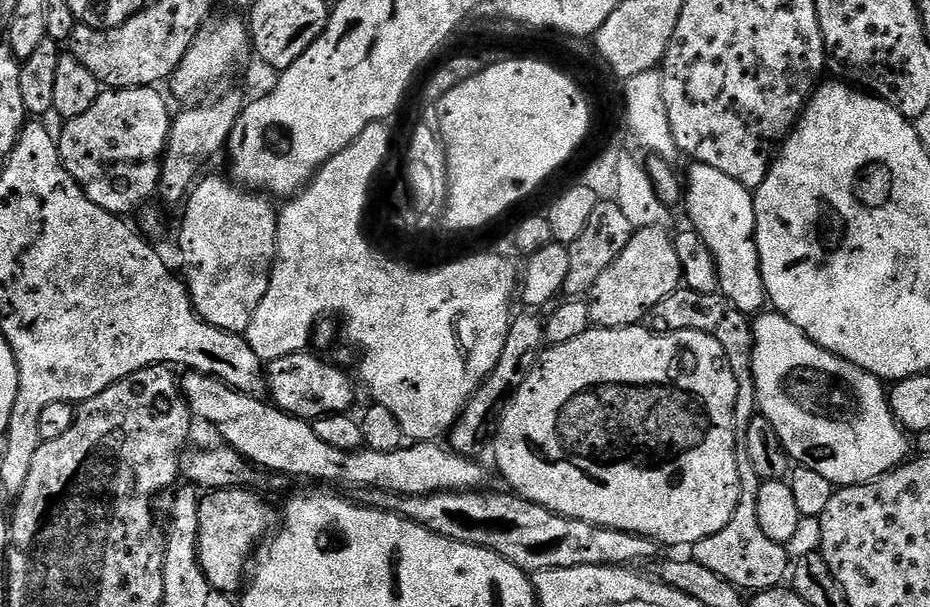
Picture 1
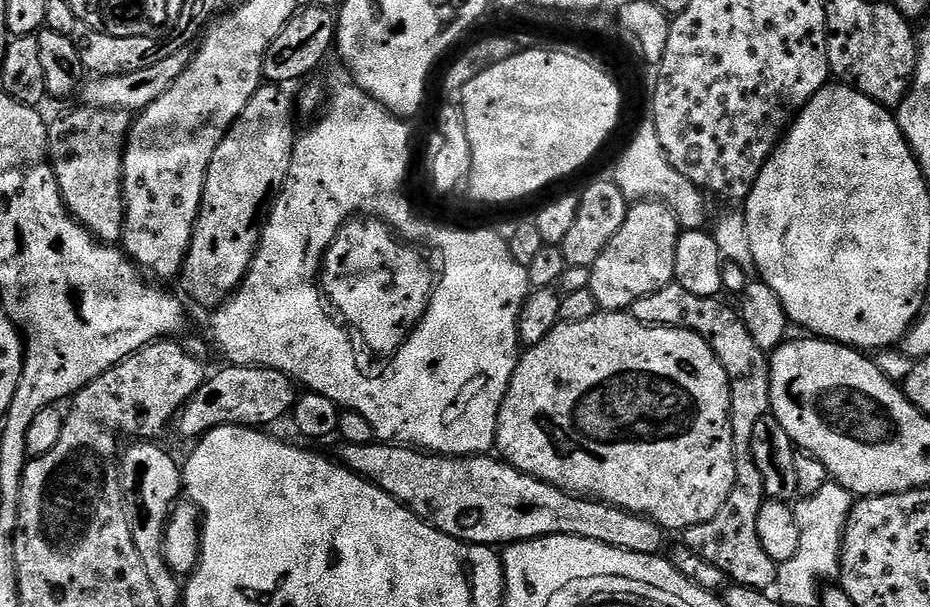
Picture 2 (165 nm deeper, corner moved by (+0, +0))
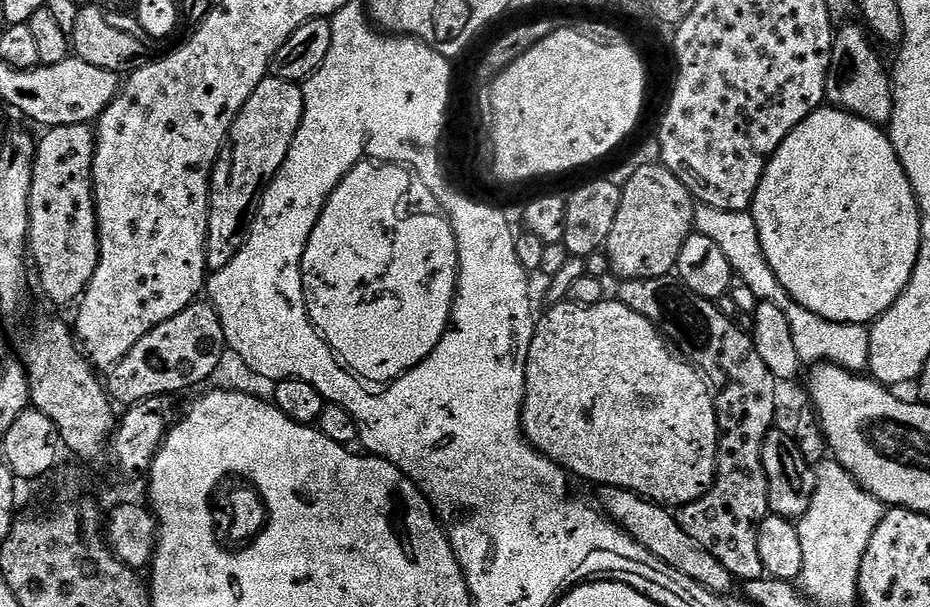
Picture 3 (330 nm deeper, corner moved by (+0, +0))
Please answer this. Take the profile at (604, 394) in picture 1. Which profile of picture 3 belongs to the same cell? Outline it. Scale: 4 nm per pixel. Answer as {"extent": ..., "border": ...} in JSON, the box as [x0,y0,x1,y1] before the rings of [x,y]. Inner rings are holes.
{"extent":[520,298,720,506],"border":[[[606,298],[601,304],[594,306],[561,302],[551,305],[547,310],[549,312],[544,317],[541,315],[536,321],[536,329],[530,342],[530,354],[526,362],[526,394],[524,409],[520,415],[524,437],[543,456],[560,465],[565,472],[573,477],[581,476],[584,480],[593,480],[596,486],[625,488],[638,493],[639,496],[645,496],[655,504],[665,506],[673,506],[672,504],[683,506],[702,498],[712,489],[712,483],[716,480],[716,451],[720,441],[720,427],[716,421],[716,407],[712,401],[713,395],[708,381],[693,364],[688,363],[669,347],[656,325],[642,318],[642,314],[630,310],[630,306],[620,303],[619,299]]]}

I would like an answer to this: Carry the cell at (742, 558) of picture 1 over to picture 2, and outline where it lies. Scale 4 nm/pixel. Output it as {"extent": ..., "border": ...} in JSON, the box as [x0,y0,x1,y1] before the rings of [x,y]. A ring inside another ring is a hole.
{"extent":[630,282,778,590],"border":[[[673,282],[646,298],[638,298],[638,302],[634,302],[634,306],[630,310],[630,315],[643,324],[666,328],[685,328],[698,334],[714,350],[718,362],[722,362],[728,375],[728,385],[732,395],[730,414],[732,415],[732,437],[736,447],[736,481],[732,487],[730,498],[726,498],[726,506],[722,506],[722,510],[718,510],[718,514],[714,514],[714,518],[710,518],[710,522],[702,522],[698,526],[685,528],[682,533],[682,543],[690,550],[694,550],[694,554],[698,554],[698,558],[710,562],[710,566],[718,566],[718,570],[722,570],[722,574],[726,574],[731,583],[768,590],[776,583],[778,566],[772,561],[770,554],[766,554],[766,550],[762,550],[762,542],[758,542],[758,510],[762,510],[766,497],[762,486],[762,474],[758,474],[758,466],[752,457],[752,431],[754,422],[758,422],[758,418],[769,415],[772,406],[769,357],[760,349],[758,342],[754,342],[754,338],[750,338],[750,330],[746,330],[739,311],[733,305],[731,308],[730,305],[723,304],[721,300],[715,296],[698,297],[690,294],[688,290],[684,290],[677,282]]]}

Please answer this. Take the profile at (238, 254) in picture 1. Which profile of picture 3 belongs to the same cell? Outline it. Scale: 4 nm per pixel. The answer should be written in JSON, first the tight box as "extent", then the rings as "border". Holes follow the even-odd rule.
{"extent":[206,74,304,273],"border":[[[271,74],[264,77],[256,87],[254,94],[242,106],[242,110],[234,118],[224,145],[220,148],[220,157],[212,165],[212,187],[208,194],[208,237],[206,238],[206,262],[209,273],[222,270],[242,250],[248,237],[248,230],[260,205],[260,197],[264,195],[269,182],[278,174],[282,162],[286,162],[286,154],[294,142],[294,134],[302,122],[304,113],[304,90],[297,81],[283,80]]]}

